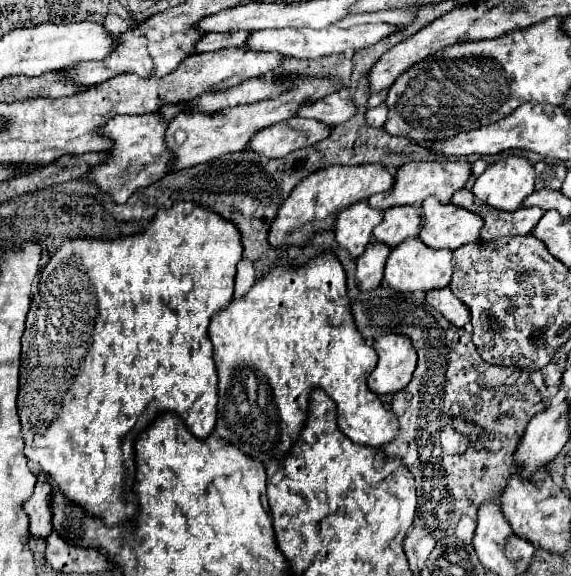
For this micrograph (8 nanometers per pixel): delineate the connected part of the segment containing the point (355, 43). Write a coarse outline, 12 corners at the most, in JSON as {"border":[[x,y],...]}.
{"border":[[389,24],[347,30],[251,32],[245,46],[303,60],[361,50],[395,32]]}

